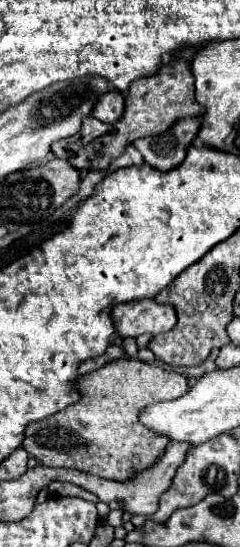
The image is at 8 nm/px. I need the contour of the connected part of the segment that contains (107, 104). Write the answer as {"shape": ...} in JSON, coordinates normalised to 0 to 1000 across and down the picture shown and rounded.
{"shape":[[[454,165],[454,172],[421,172],[404,179],[404,194],[388,197],[388,212],[421,223],[488,223],[513,208],[521,179],[496,165]]]}

